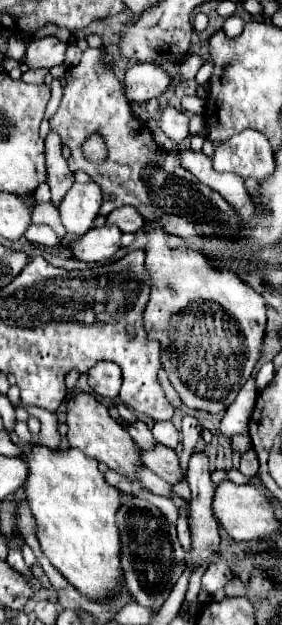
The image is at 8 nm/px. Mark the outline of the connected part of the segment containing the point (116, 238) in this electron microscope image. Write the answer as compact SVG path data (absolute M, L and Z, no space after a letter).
M102 226L88 230L82 238L66 244L66 250L74 260L104 262L120 250L120 230L116 226Z

